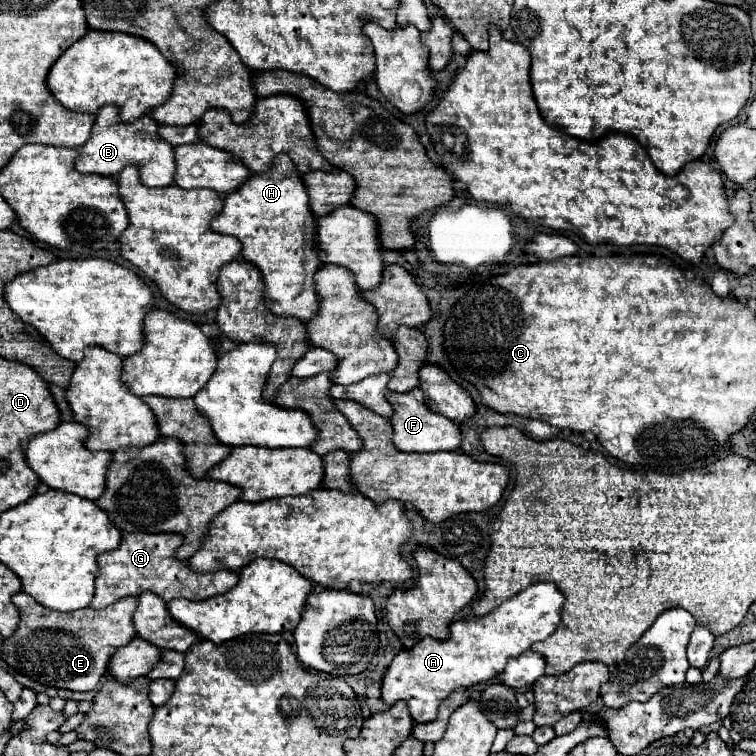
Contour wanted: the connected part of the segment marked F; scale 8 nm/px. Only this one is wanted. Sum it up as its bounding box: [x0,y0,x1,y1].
[387,388,461,452]

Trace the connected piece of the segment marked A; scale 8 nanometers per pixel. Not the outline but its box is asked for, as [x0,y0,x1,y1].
[381,582,563,724]

